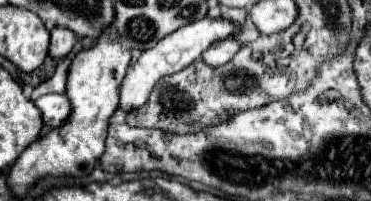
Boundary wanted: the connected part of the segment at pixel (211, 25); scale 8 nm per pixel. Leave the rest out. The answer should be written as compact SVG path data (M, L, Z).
M205 17L201 21L193 21L191 25L183 25L183 29L177 29L175 33L169 33L155 47L143 51L141 57L127 69L127 77L123 79L123 85L119 89L119 109L123 109L125 113L129 113L131 109L141 109L147 103L147 97L151 95L151 89L155 87L155 83L159 79L167 77L171 73L179 73L179 69L185 69L195 59L199 59L201 53L209 45L213 45L215 41L233 39L239 31L241 31L239 23L233 23L223 17L219 17L219 19Z

